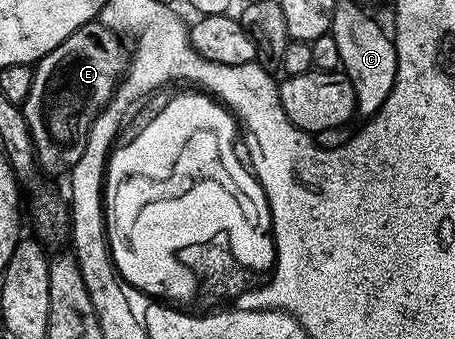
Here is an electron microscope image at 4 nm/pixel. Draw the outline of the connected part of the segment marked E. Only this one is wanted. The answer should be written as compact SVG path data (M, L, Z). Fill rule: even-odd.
M94 20L80 26L63 44L59 44L49 54L44 54L36 63L31 80L31 92L27 92L27 100L23 107L29 131L33 137L33 150L37 154L37 164L42 171L49 174L68 175L75 164L83 156L87 148L89 130L93 121L101 115L101 109L113 98L126 69L127 50L121 47L122 39L113 31Z

